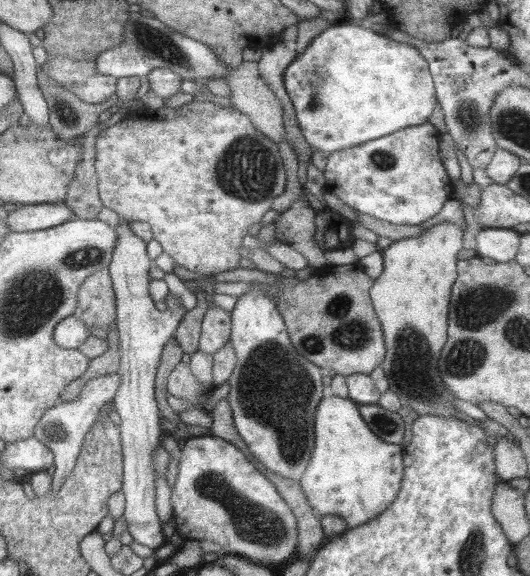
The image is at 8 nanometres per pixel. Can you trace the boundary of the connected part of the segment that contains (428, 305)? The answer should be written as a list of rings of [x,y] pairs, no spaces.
[[[444,221],[415,237],[392,241],[386,249],[381,250],[383,271],[370,289],[371,301],[383,326],[387,346],[382,364],[389,380],[389,389],[398,395],[402,407],[413,410],[420,416],[456,418],[458,413],[453,406],[453,401],[458,399],[442,382],[437,366],[441,350],[447,341],[451,290],[458,276],[458,252],[464,248],[462,236],[463,230],[459,225]]]

